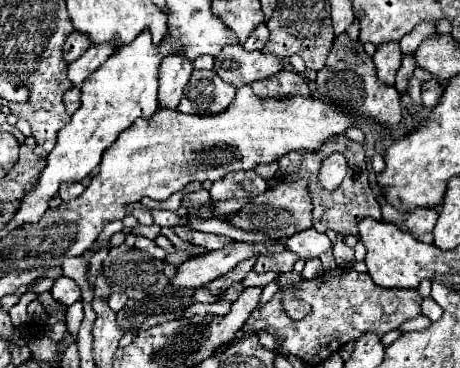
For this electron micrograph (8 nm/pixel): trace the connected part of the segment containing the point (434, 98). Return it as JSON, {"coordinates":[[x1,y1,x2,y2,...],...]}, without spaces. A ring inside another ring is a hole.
{"coordinates":[[430,80,430,82,422,84,422,104,424,106,428,106,428,108,436,106,440,94,442,94,442,86,436,80]]}

